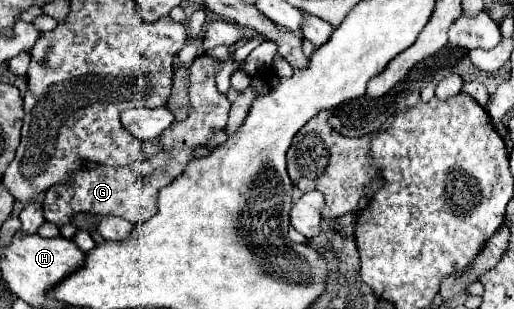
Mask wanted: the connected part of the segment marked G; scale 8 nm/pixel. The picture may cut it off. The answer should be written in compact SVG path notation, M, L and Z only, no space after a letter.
M206 54L198 56L188 70L188 118L182 122L172 122L158 138L162 142L162 150L152 158L142 162L134 162L128 166L106 166L92 164L76 172L76 188L74 186L54 186L46 192L44 198L44 218L54 222L56 226L70 222L74 212L92 212L92 214L114 214L122 216L128 222L142 224L144 220L156 214L156 198L158 190L168 186L184 166L194 158L192 150L196 146L204 146L214 130L224 130L230 110L230 100L216 88L214 74L220 62Z

